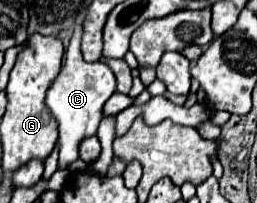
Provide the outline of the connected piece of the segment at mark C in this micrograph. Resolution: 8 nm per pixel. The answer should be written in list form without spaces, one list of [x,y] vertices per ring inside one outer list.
[[[76,26],[74,36],[66,48],[66,60],[62,64],[62,70],[56,76],[56,80],[50,84],[48,96],[46,96],[46,104],[52,110],[54,118],[58,120],[58,128],[60,128],[58,168],[68,168],[70,162],[78,160],[80,140],[96,134],[96,128],[102,120],[102,106],[116,90],[116,80],[108,64],[104,64],[102,60],[92,62],[92,64],[84,62],[82,52],[80,52],[80,36],[82,36],[82,26]]]

